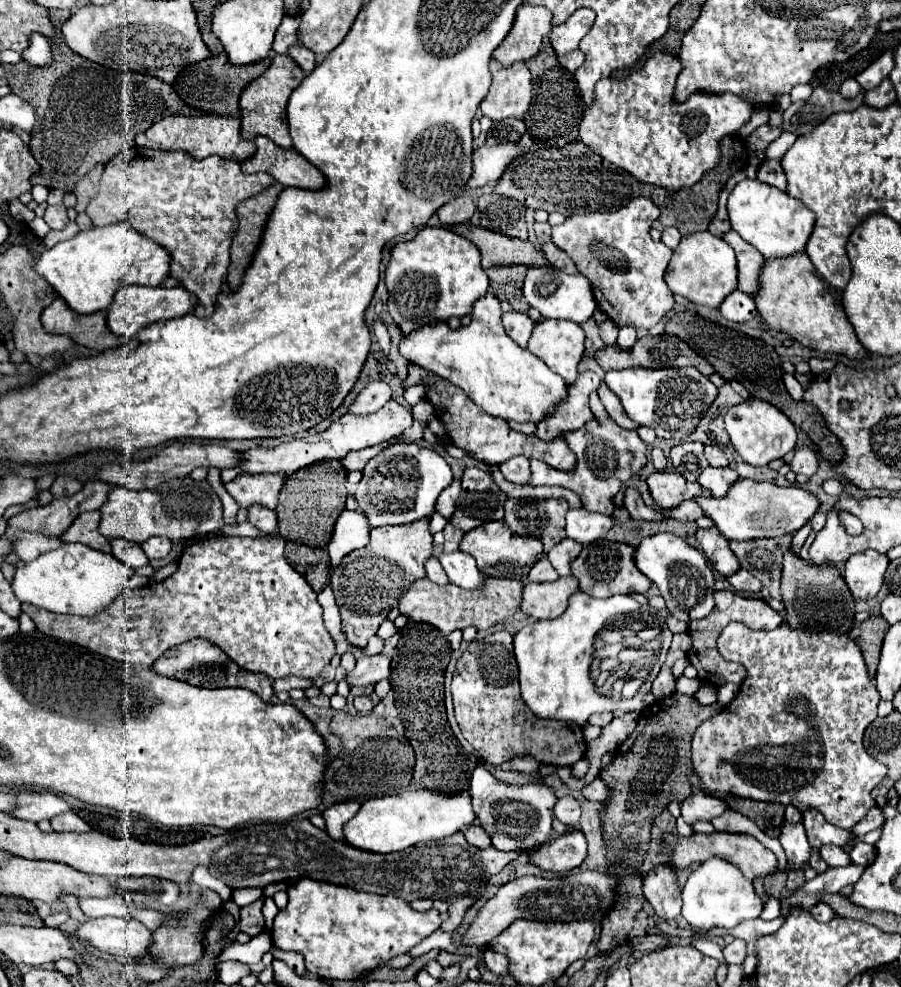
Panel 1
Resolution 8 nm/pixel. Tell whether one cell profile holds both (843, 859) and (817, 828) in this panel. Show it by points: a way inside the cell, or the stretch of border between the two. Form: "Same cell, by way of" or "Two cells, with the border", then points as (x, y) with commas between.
Two cells, with the border (828, 867), (828, 865), (824, 862), (822, 855), (820, 854), (820, 850), (824, 846), (827, 846), (828, 844), (843, 847)

